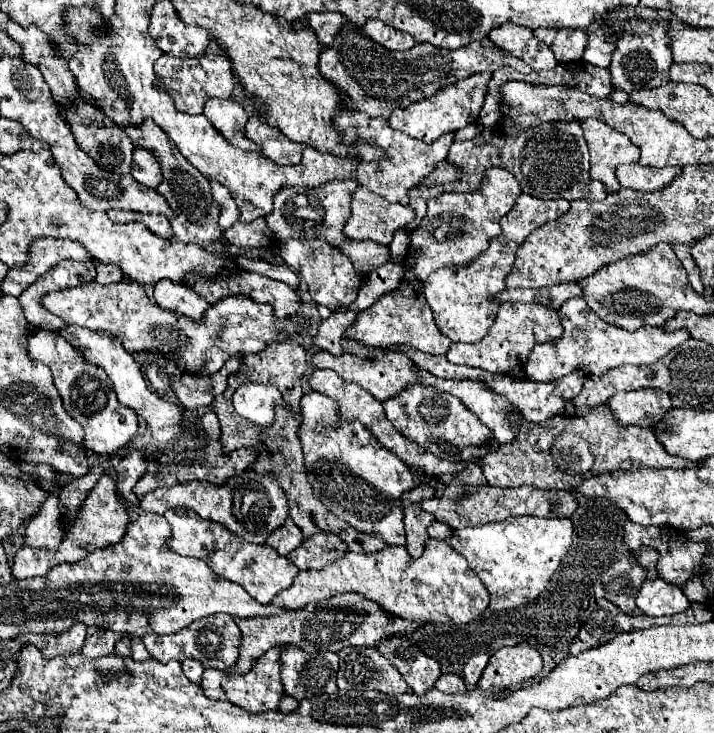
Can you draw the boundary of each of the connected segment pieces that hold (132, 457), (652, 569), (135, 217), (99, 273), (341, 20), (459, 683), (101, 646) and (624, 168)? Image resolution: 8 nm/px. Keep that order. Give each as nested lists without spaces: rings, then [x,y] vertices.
[[[132,450],[116,466],[116,494],[120,494],[120,498],[124,498],[124,502],[130,504],[128,506],[130,522],[138,518],[138,510],[140,510],[140,502],[136,494],[132,492],[132,486],[144,474],[146,474],[146,452],[144,450]]]
[[[640,550],[640,554],[636,554],[636,560],[648,570],[648,578],[656,576],[656,550]]]
[[[132,212],[132,222],[142,222],[148,226],[148,230],[152,230],[156,236],[160,238],[172,238],[172,228],[168,218],[160,216],[160,214],[140,214],[140,212]]]
[[[110,264],[96,266],[94,282],[98,282],[98,284],[114,284],[114,282],[120,282],[122,278],[124,278],[124,274],[120,274],[118,266],[110,266]]]
[[[320,12],[320,14],[308,14],[306,16],[308,24],[312,26],[312,30],[316,32],[318,40],[322,42],[322,46],[332,46],[334,36],[348,24],[352,24],[344,14],[338,12]]]
[[[442,674],[436,680],[436,688],[444,694],[458,694],[458,692],[466,692],[466,684],[460,676],[456,674]]]
[[[98,630],[86,638],[86,642],[82,646],[82,654],[86,654],[88,658],[110,656],[110,654],[114,654],[116,642],[120,642],[122,638],[124,638],[124,634],[118,634],[112,630]]]
[[[622,164],[622,166],[618,166],[616,176],[624,188],[652,192],[652,190],[662,190],[664,186],[668,186],[668,182],[672,182],[680,172],[682,172],[682,168],[676,168],[676,166],[646,168],[642,164]]]

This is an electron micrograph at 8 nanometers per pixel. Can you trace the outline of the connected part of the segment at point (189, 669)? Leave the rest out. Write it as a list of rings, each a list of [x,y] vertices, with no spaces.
[[[184,660],[184,662],[182,662],[182,670],[184,670],[184,674],[186,674],[188,680],[192,680],[194,684],[200,684],[204,666],[202,666],[198,660]]]

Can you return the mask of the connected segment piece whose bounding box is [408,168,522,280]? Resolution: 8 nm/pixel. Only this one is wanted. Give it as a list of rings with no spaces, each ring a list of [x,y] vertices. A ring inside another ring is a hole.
[[[490,168],[484,174],[484,182],[480,192],[446,192],[434,200],[428,200],[428,212],[418,226],[418,230],[410,236],[408,254],[420,252],[414,264],[414,274],[420,280],[426,280],[432,272],[444,266],[468,266],[474,258],[484,254],[490,246],[490,240],[500,236],[500,218],[508,214],[516,198],[520,196],[520,184],[516,178],[504,168]]]

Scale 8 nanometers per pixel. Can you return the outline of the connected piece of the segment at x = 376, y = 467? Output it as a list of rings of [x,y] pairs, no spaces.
[[[310,390],[308,394],[302,396],[302,430],[300,430],[300,440],[302,440],[302,452],[306,460],[306,470],[308,470],[308,480],[314,488],[316,498],[320,498],[336,516],[344,518],[350,526],[356,526],[356,530],[366,530],[380,534],[388,546],[404,546],[406,536],[404,536],[404,524],[402,524],[402,504],[400,496],[408,490],[414,488],[414,474],[406,468],[406,464],[390,450],[386,450],[372,434],[368,434],[366,426],[358,420],[340,420],[338,418],[338,404],[328,398],[322,392]]]

